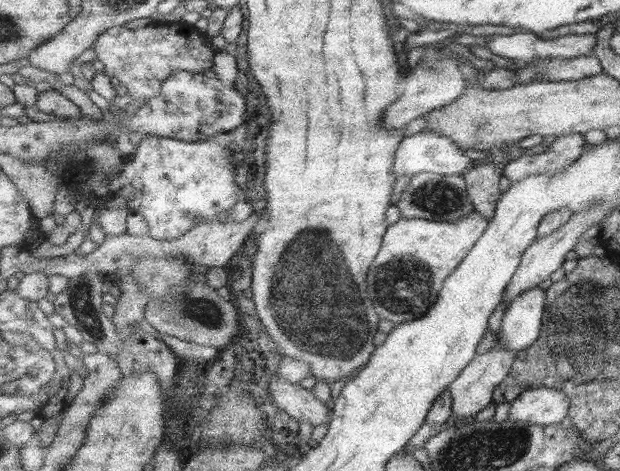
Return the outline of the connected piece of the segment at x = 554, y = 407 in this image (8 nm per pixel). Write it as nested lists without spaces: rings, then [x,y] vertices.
[[[540,387],[520,394],[512,403],[512,421],[524,421],[538,425],[558,425],[569,417],[572,397],[560,389]]]

